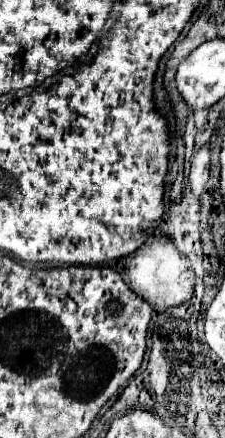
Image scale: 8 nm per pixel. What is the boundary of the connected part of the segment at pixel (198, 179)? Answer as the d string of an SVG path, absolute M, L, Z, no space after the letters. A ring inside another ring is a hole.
M201 147L193 161L191 161L191 173L189 173L189 187L195 197L201 197L205 191L205 183L209 177L209 147Z

